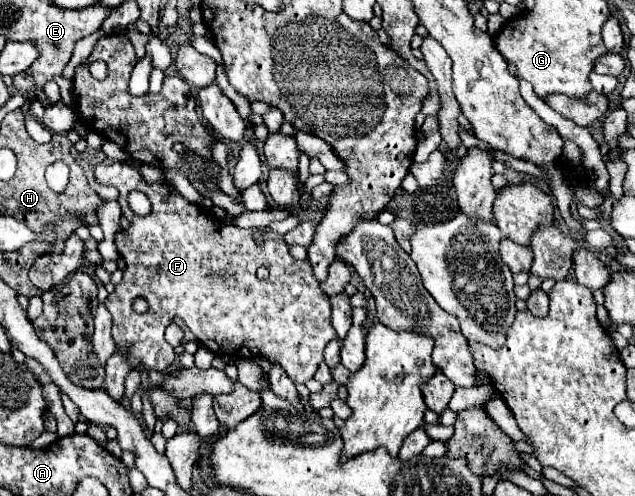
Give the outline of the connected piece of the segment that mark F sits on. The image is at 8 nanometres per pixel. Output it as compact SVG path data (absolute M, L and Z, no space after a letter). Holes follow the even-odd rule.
M115 162L111 166L97 164L95 180L103 186L115 186L119 190L117 202L121 204L123 216L131 222L127 230L115 234L115 244L121 258L125 260L125 270L123 270L123 280L115 286L115 290L105 300L105 306L113 318L111 334L115 340L115 348L121 350L121 354L125 354L131 370L137 370L137 372L169 370L175 358L175 352L165 342L163 332L175 318L181 318L195 334L195 338L203 346L207 346L213 354L229 356L229 358L259 356L259 358L275 360L283 366L283 370L289 374L289 378L295 384L305 384L309 378L313 378L317 366L323 362L323 350L327 342L337 336L331 324L329 296L321 294L321 286L313 276L311 264L307 260L293 258L285 246L285 240L275 230L271 228L243 230L235 224L227 224L211 216L213 212L205 210L203 206L187 202L173 184L169 186L165 180L155 184L145 182L141 172L125 162ZM131 190L141 190L149 196L153 204L149 216L135 216L129 210L127 194ZM253 232L259 232L263 236L263 244L255 240ZM259 266L265 266L269 270L267 280L257 278ZM137 298L143 298L149 304L147 312L137 314L133 310L133 302Z

